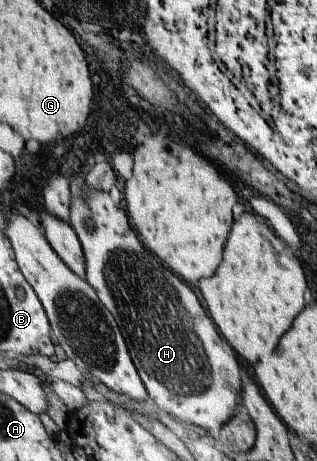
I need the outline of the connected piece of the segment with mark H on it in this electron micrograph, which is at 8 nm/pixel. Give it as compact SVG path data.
M78 175L70 177L69 183L72 189L70 225L76 231L86 257L85 281L96 291L100 302L114 317L148 396L159 409L168 412L176 421L205 432L211 440L217 439L224 423L228 423L234 417L234 410L242 401L241 391L245 375L238 365L237 355L234 355L229 344L226 345L226 341L220 337L216 325L210 319L208 319L208 347L204 347L206 341L198 339L194 319L184 309L178 291L172 283L172 273L164 269L164 265L152 251L143 247L137 234L130 227L123 204L118 206L112 201L109 193L88 187L86 181Z

